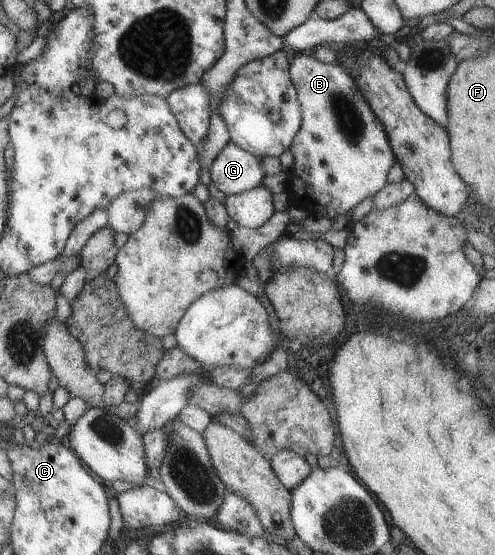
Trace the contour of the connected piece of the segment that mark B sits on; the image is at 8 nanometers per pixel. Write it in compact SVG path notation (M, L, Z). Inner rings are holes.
M298 55L289 64L290 81L300 102L301 124L289 147L293 163L288 171L288 205L300 207L310 216L329 220L347 214L358 202L372 197L386 183L386 173L396 160L386 132L356 82L340 64L322 63L311 55Z

